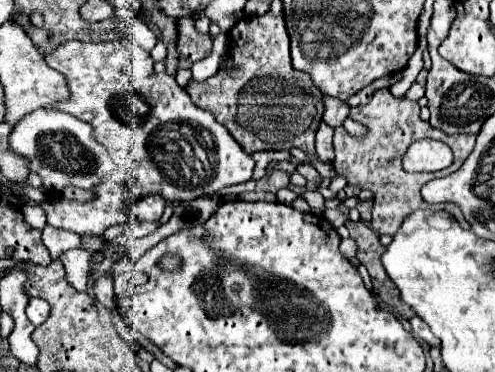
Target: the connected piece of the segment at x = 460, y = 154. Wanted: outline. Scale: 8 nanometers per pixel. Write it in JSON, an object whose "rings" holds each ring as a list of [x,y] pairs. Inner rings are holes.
{"rings":[[[388,87],[378,89],[372,95],[370,103],[352,107],[350,119],[360,121],[368,127],[366,141],[356,141],[354,137],[350,137],[346,133],[344,127],[336,127],[334,129],[334,141],[332,141],[332,147],[334,147],[332,167],[338,175],[348,179],[348,185],[354,185],[354,187],[360,187],[360,189],[374,193],[374,209],[372,209],[372,223],[370,225],[380,235],[396,233],[396,229],[400,227],[400,221],[406,217],[406,213],[412,213],[416,209],[442,207],[442,205],[424,203],[424,199],[420,195],[422,185],[434,177],[454,173],[466,161],[466,157],[472,153],[474,141],[476,141],[476,135],[446,135],[440,129],[434,129],[430,123],[420,119],[418,101],[412,101],[408,97],[394,97]],[[426,137],[440,139],[452,149],[452,153],[454,153],[452,165],[448,169],[432,171],[432,173],[408,173],[408,171],[404,171],[402,169],[402,157],[404,157],[406,149],[414,141],[420,141]]]}

